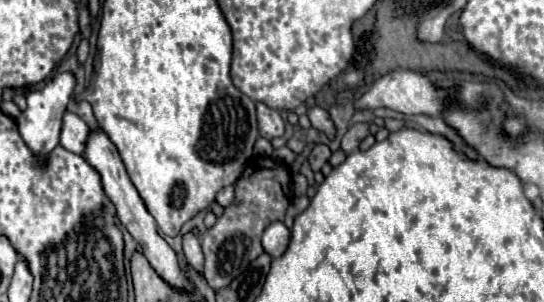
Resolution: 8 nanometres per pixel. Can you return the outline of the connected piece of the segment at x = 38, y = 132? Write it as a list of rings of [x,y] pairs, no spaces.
[[[55,74],[53,80],[49,80],[45,84],[45,88],[35,90],[27,96],[27,110],[21,112],[21,116],[17,118],[17,128],[19,134],[23,138],[23,142],[31,148],[31,152],[35,154],[35,158],[41,164],[49,162],[51,152],[59,146],[59,132],[63,126],[63,112],[67,102],[71,100],[71,92],[75,86],[75,76],[73,74]]]

